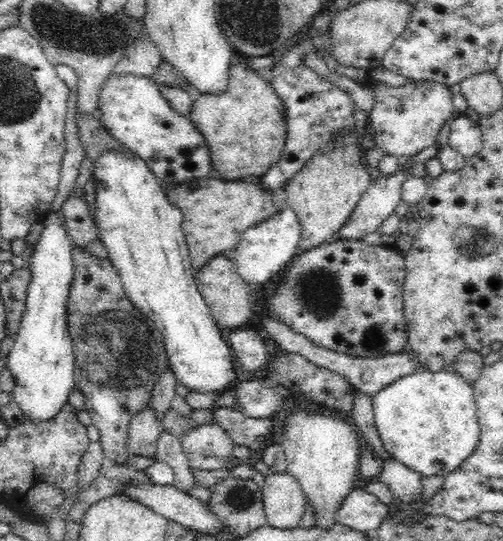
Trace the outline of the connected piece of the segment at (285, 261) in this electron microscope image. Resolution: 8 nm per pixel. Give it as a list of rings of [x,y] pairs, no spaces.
[[[286,205],[265,221],[260,221],[257,225],[244,231],[243,237],[233,250],[233,261],[245,283],[251,286],[263,284],[276,273],[283,271],[300,251],[301,230],[302,226],[300,226],[296,212]]]

